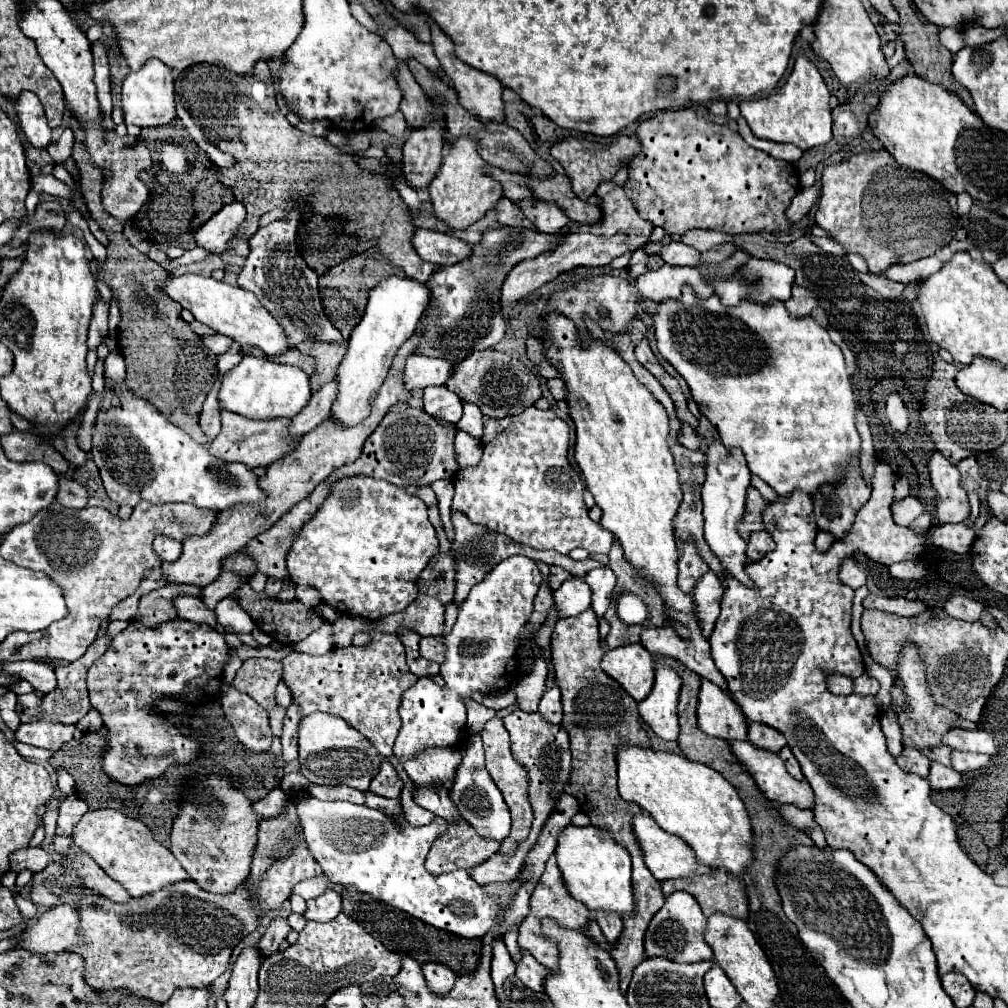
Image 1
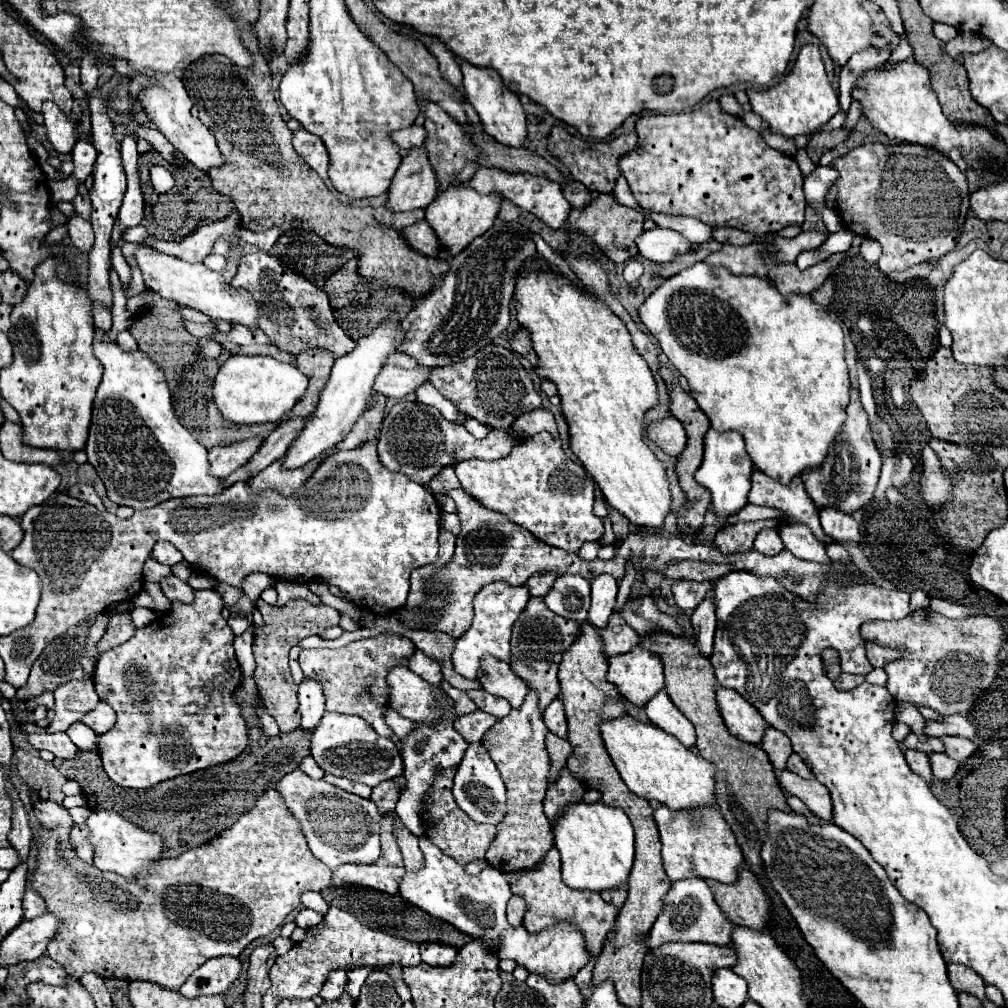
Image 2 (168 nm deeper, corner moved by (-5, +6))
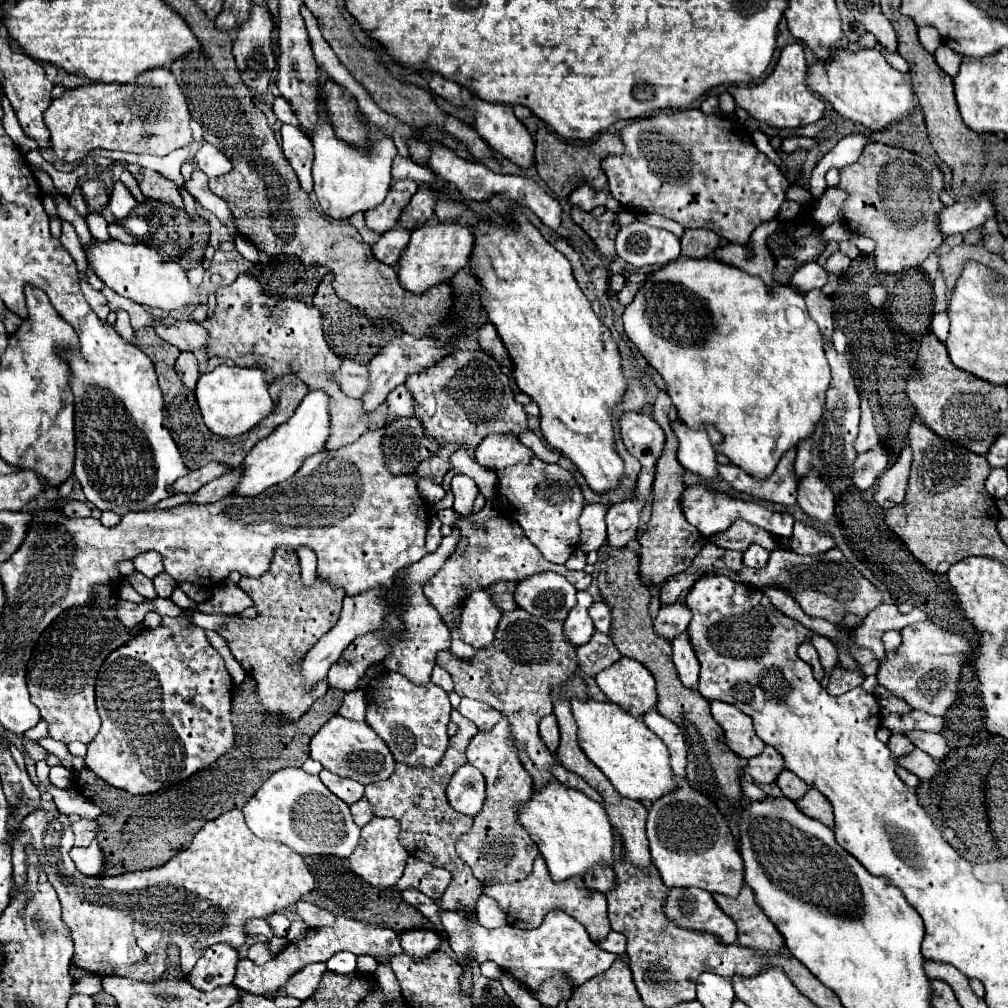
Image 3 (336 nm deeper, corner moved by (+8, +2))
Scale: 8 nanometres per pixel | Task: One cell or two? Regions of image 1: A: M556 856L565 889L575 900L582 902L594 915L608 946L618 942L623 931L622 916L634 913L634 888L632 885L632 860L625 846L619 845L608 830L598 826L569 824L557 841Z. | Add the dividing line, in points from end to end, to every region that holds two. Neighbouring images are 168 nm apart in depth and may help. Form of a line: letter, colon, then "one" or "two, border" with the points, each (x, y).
A: two, border (593, 914), (596, 911), (613, 911), (621, 916)

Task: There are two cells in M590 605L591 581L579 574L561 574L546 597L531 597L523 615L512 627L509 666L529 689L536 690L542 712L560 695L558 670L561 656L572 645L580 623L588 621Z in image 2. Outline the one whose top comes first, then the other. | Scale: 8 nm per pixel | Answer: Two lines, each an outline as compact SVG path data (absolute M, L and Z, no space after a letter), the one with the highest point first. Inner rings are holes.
M561 574L544 597L554 614L582 623L588 621L591 605L591 581L579 574Z
M531 597L527 607L523 610L523 615L516 619L516 623L512 627L509 666L523 682L526 682L529 689L536 690L542 712L552 702L552 699L560 695L558 670L561 656L572 645L579 626L580 623L575 620L568 620L567 617L562 618L562 616L554 614L546 606L544 597Z

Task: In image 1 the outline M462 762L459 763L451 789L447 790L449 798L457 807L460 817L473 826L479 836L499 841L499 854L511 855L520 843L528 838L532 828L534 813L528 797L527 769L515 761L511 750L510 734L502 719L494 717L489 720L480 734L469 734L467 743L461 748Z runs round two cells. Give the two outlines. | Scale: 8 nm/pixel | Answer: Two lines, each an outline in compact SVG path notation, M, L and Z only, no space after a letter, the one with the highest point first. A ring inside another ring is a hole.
M499 717L491 718L480 732L480 736L484 746L487 770L503 795L510 811L511 831L508 836L500 842L498 853L511 855L516 852L520 843L528 838L534 819L531 801L528 797L529 782L527 769L524 769L524 766L515 761L511 750L510 734L507 728L505 728L502 719Z
M469 734L467 743L461 748L462 762L459 763L449 798L457 807L460 817L473 826L479 836L502 842L511 831L510 811L503 795L495 785L486 767L484 746L480 734Z

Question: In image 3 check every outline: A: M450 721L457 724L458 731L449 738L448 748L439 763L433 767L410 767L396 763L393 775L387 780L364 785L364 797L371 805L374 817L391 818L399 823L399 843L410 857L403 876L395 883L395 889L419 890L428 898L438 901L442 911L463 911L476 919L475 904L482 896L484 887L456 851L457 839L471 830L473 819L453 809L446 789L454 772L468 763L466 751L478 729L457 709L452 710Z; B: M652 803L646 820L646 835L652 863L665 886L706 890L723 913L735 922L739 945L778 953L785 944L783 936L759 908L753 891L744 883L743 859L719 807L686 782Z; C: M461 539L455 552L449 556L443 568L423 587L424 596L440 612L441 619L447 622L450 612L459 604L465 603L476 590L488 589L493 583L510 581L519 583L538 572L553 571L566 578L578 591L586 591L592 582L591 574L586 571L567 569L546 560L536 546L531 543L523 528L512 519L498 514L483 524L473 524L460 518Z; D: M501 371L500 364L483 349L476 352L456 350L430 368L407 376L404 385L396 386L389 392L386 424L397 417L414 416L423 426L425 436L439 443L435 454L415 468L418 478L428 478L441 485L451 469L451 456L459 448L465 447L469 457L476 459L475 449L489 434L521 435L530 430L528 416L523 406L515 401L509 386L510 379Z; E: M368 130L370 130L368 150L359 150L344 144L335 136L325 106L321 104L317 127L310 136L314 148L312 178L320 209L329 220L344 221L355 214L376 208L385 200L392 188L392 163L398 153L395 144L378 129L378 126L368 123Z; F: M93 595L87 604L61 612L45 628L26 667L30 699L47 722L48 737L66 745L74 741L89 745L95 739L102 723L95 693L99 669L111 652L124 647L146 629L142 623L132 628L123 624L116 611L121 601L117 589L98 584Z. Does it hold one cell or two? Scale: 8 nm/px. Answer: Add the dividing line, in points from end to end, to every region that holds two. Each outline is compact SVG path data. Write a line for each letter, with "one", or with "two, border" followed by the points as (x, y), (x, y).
A: two, border (410, 857), (442, 867), (450, 873), (451, 879), (439, 901)
B: two, border (744, 883), (740, 887), (739, 893), (735, 896), (728, 896), (722, 893), (712, 894)
C: one
D: two, border (404, 384), (413, 402), (413, 415)
E: one
F: one

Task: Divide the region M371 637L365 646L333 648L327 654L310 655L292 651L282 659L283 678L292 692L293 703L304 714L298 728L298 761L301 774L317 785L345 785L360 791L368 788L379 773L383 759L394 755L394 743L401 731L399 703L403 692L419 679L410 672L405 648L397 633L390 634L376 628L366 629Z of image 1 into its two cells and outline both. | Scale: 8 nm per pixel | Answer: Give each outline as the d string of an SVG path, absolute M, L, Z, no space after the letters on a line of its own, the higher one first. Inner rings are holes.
M376 628L365 631L371 637L370 642L365 646L352 645L345 648L333 648L327 654L322 655L290 652L282 659L282 682L285 682L285 685L291 689L293 703L298 705L300 713L304 714L304 717L311 713L323 712L343 718L347 724L353 726L355 731L360 732L371 741L382 757L387 758L394 755L394 743L402 727L398 712L402 694L407 688L413 686L419 677L410 672L406 662L405 648L397 633L390 634Z
M323 712L303 717L298 731L300 772L309 782L317 785L345 785L360 791L368 791L385 758L363 734L355 731L343 718Z

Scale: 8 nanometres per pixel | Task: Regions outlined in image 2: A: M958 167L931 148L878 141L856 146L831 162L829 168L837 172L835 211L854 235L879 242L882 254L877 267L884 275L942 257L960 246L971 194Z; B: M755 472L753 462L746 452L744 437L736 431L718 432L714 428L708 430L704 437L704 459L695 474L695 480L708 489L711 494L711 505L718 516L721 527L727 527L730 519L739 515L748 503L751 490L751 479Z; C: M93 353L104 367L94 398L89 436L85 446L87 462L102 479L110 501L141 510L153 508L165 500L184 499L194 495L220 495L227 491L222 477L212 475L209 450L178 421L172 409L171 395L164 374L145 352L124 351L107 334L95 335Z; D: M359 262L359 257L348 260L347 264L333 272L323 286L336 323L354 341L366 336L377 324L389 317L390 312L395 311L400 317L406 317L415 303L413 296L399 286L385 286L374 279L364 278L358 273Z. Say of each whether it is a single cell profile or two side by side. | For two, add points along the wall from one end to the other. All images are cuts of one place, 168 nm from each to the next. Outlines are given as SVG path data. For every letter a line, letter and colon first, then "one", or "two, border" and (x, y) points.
A: one
B: one
C: one
D: one

